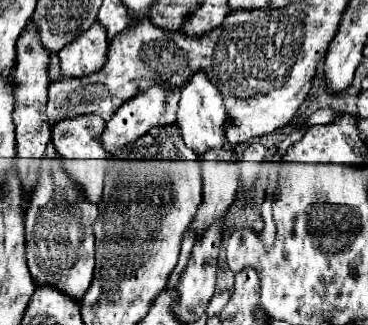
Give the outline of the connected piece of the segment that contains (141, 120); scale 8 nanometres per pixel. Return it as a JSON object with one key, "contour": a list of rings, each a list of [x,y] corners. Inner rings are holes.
{"contour":[[[153,85],[149,91],[143,91],[141,95],[135,95],[133,99],[129,99],[129,103],[125,103],[125,107],[121,107],[121,111],[115,111],[113,119],[109,119],[105,123],[105,131],[101,135],[101,141],[107,149],[109,155],[117,155],[117,147],[123,147],[125,143],[135,141],[137,137],[145,135],[153,125],[169,125],[175,123],[175,113],[177,113],[177,103],[179,103],[179,89],[165,89],[165,87],[157,87]]]}

